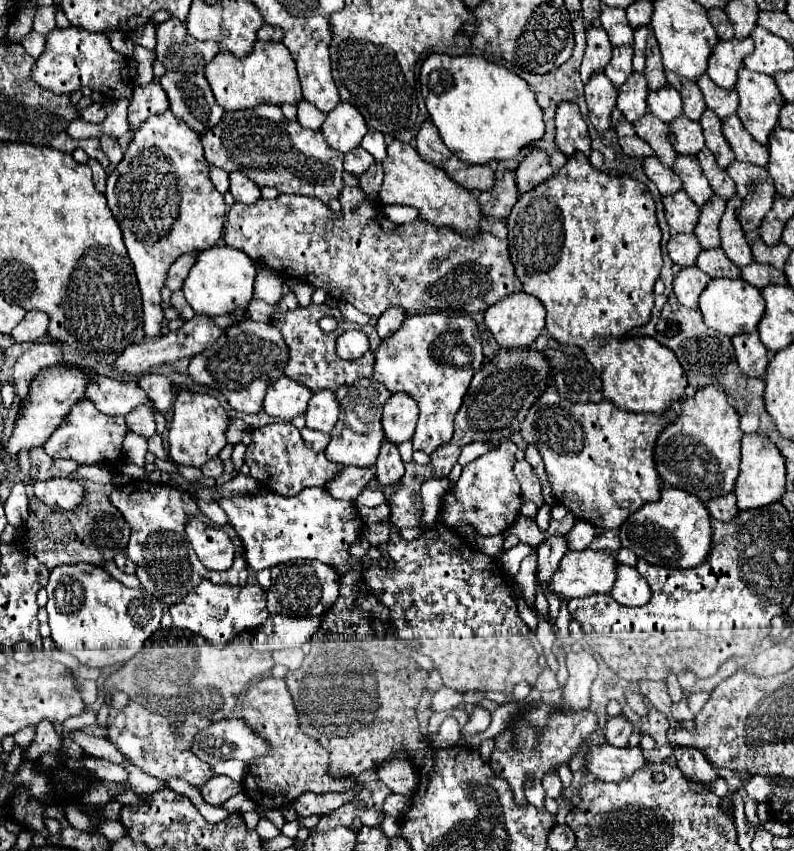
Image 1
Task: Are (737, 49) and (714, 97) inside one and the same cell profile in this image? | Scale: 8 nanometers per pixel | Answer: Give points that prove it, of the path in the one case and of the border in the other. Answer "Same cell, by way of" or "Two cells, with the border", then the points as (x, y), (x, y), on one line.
Two cells, with the border (706, 73), (717, 86), (725, 88), (725, 90), (735, 89)

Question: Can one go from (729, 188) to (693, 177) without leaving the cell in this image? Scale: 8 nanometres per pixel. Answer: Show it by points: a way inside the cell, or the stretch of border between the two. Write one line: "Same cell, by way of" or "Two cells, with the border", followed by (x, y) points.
Two cells, with the border (696, 155), (697, 160), (700, 164), (700, 169), (703, 171), (704, 177), (707, 178), (707, 180), (709, 181), (709, 186), (711, 186), (714, 193)

